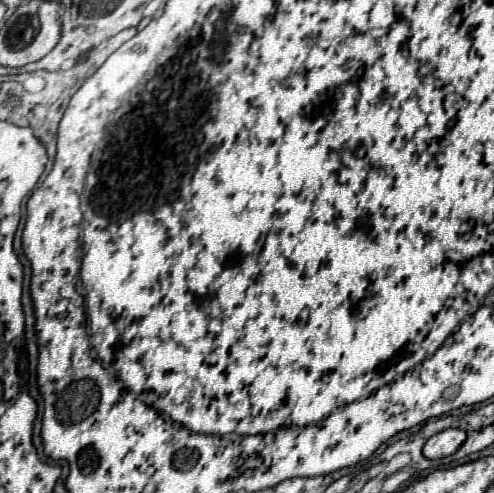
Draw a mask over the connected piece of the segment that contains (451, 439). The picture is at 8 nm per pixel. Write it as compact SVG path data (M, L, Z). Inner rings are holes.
M447 428L435 436L431 436L423 446L423 456L429 460L441 460L445 456L451 456L463 442L467 434L461 428Z

